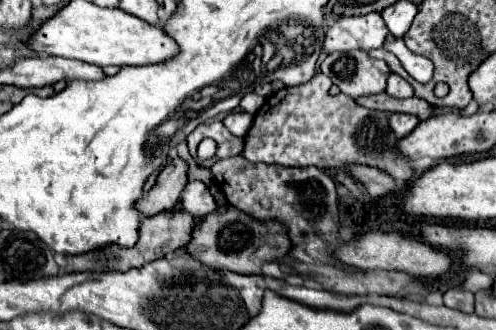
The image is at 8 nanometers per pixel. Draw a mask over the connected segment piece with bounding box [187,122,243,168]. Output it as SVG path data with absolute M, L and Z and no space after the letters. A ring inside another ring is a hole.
M223 122L199 124L187 137L187 144L191 156L203 168L209 168L216 160L241 154L241 150L243 150L243 138L233 136L233 134L223 126ZM203 138L213 138L213 140L217 142L217 154L215 154L215 157L211 160L201 161L197 156L197 147Z

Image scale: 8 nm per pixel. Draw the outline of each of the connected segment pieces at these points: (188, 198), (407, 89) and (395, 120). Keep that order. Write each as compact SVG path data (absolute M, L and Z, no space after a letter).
M197 180L187 182L187 186L185 186L183 194L181 194L181 206L183 206L183 210L187 210L189 214L199 216L199 218L203 218L209 212L217 210L215 200L209 194L207 186L203 182L197 182Z
M391 74L391 76L387 78L387 88L385 88L385 92L387 92L389 96L393 96L393 98L411 98L411 96L413 96L413 88L411 88L401 76L397 76L397 74Z
M391 114L389 116L389 124L391 124L393 132L397 134L397 138L405 138L407 134L411 134L419 122L421 120L411 114Z

